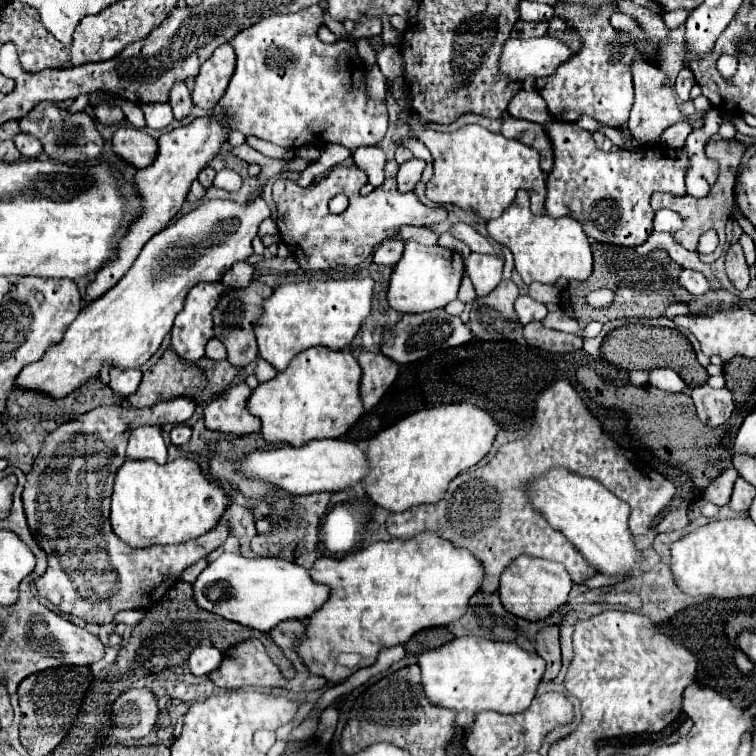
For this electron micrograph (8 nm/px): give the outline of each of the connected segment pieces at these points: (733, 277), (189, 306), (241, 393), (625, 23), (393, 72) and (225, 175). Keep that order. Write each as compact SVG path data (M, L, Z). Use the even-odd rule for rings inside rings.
M733 243L725 255L725 271L729 281L735 285L735 289L743 291L749 285L749 265L745 261L743 249L739 243Z
M199 283L189 291L185 309L171 329L171 347L179 357L197 361L205 355L205 343L213 337L211 311L223 291L221 283Z
M239 383L227 391L223 391L217 399L205 405L203 419L205 427L221 433L255 433L261 429L261 421L247 411L247 399L251 389L245 383Z
M613 13L611 15L611 25L615 27L615 29L619 29L619 31L631 31L637 39L639 39L639 27L637 27L637 23L629 17L629 15L625 15L625 13Z
M385 45L377 53L377 65L379 65L381 73L385 75L387 83L391 83L393 79L397 79L403 73L403 59L401 59L399 47L397 45Z
M221 169L217 175L215 175L215 181L213 181L213 187L217 189L225 189L225 191L237 191L241 187L241 177L231 171L231 169Z

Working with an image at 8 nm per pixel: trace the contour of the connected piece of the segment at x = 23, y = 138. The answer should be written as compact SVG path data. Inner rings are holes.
M19 133L19 135L15 135L13 143L15 143L15 147L19 149L19 153L21 153L25 159L37 159L37 157L43 153L41 143L39 143L37 139L33 139L31 135Z

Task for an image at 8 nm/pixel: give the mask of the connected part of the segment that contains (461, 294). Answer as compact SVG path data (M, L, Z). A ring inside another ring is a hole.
M465 272L461 281L461 289L458 291L457 299L461 299L463 303L469 303L469 301L473 301L475 297L477 297L477 293L475 293L473 284Z

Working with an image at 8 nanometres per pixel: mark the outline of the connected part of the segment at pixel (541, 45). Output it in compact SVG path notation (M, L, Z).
M551 37L537 39L509 39L503 45L499 71L509 81L525 81L527 77L551 75L563 61L571 57L565 43Z

